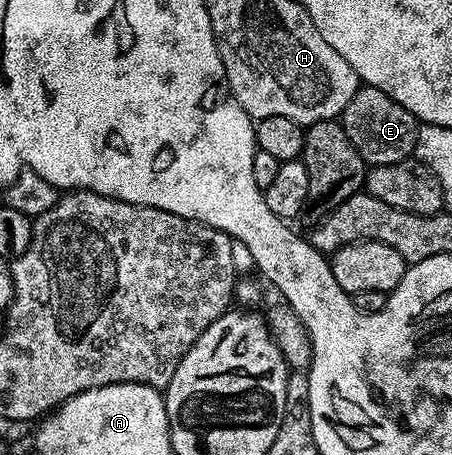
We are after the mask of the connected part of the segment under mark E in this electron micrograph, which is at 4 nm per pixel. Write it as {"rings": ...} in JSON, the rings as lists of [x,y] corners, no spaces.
{"rings":[[[362,85],[343,109],[341,125],[358,154],[369,166],[401,163],[414,155],[419,132],[418,119],[380,89]]]}

